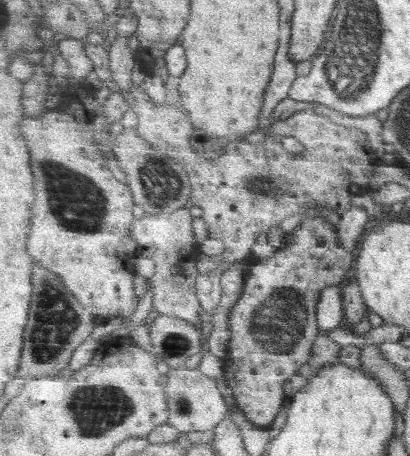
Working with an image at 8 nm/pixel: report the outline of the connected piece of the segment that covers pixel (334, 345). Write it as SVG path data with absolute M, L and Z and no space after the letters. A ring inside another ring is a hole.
M326 332L322 333L320 338L317 339L314 349L315 354L313 354L311 361L301 367L298 375L310 381L315 378L324 367L339 363L339 353L343 351L343 346L343 344L327 335Z

